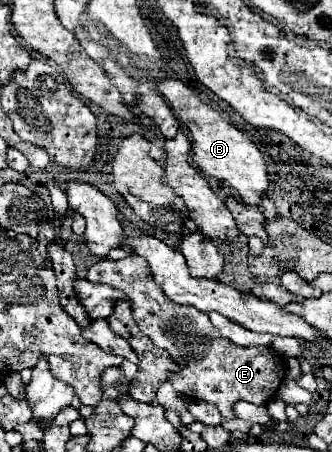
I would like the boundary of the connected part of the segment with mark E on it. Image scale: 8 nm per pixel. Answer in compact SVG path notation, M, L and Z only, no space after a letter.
M135 254L122 260L100 260L88 268L90 282L104 282L112 288L122 290L132 302L134 320L140 330L152 338L158 348L164 348L182 370L172 374L170 384L184 396L200 402L214 404L222 418L236 418L236 402L252 402L264 406L278 392L284 380L284 358L272 346L236 346L222 338L210 324L208 314L192 308L174 304L164 290L154 282L147 261Z

